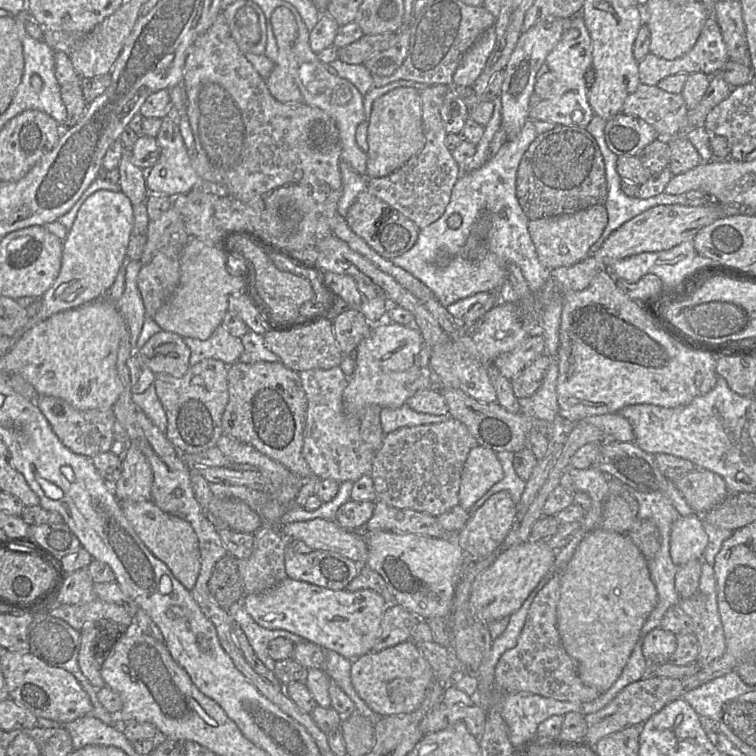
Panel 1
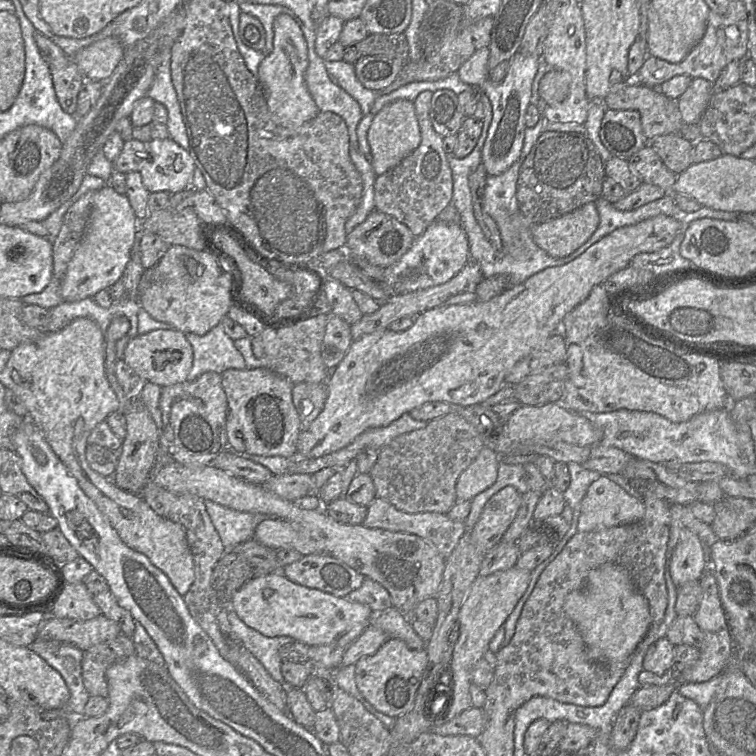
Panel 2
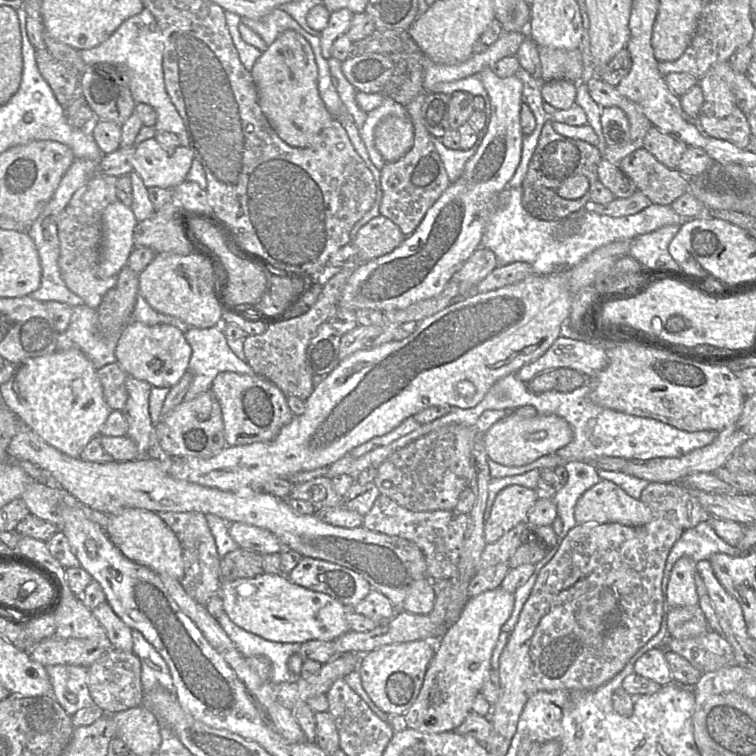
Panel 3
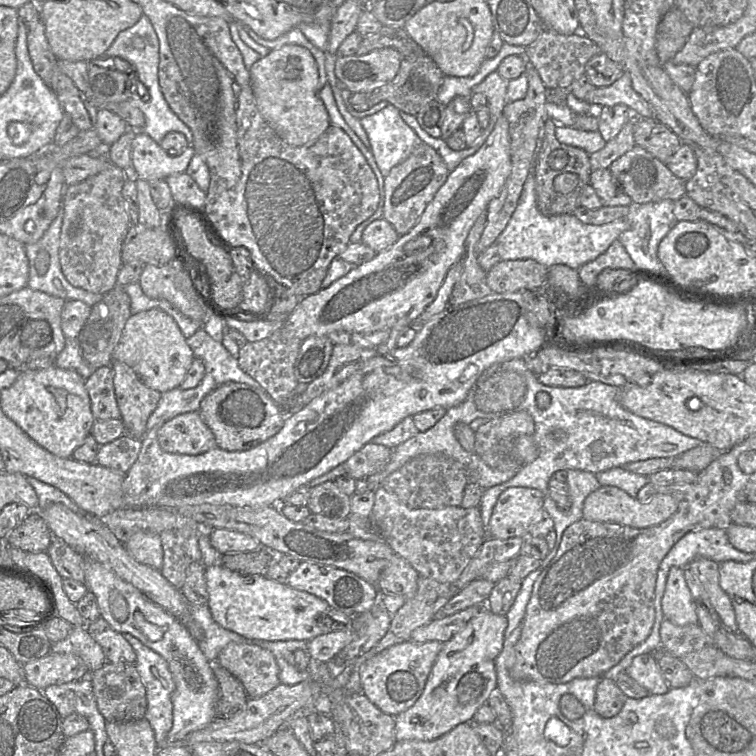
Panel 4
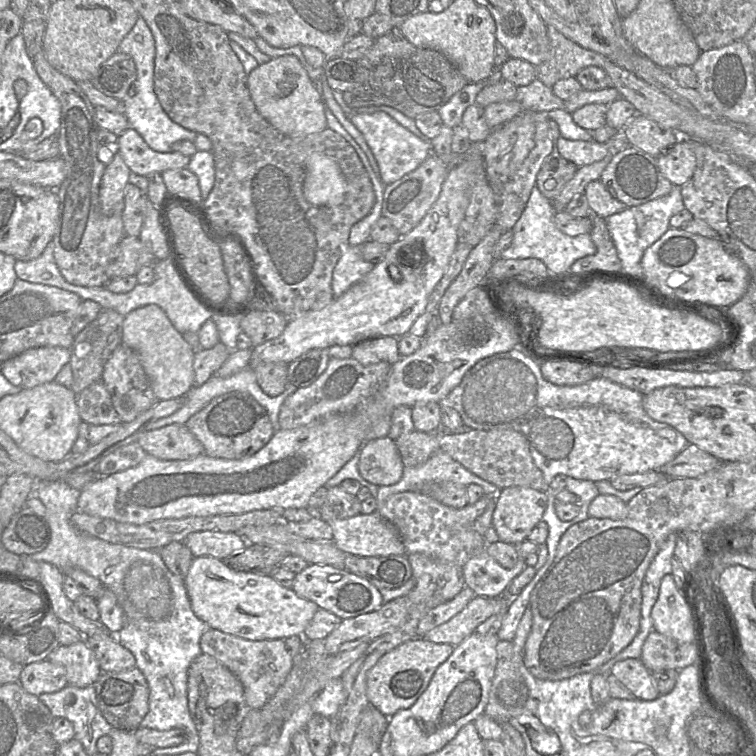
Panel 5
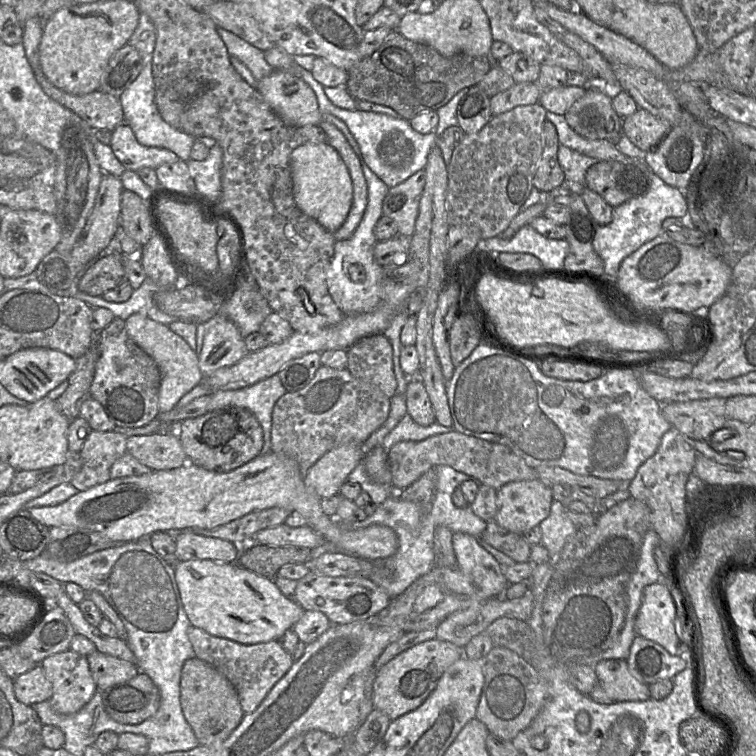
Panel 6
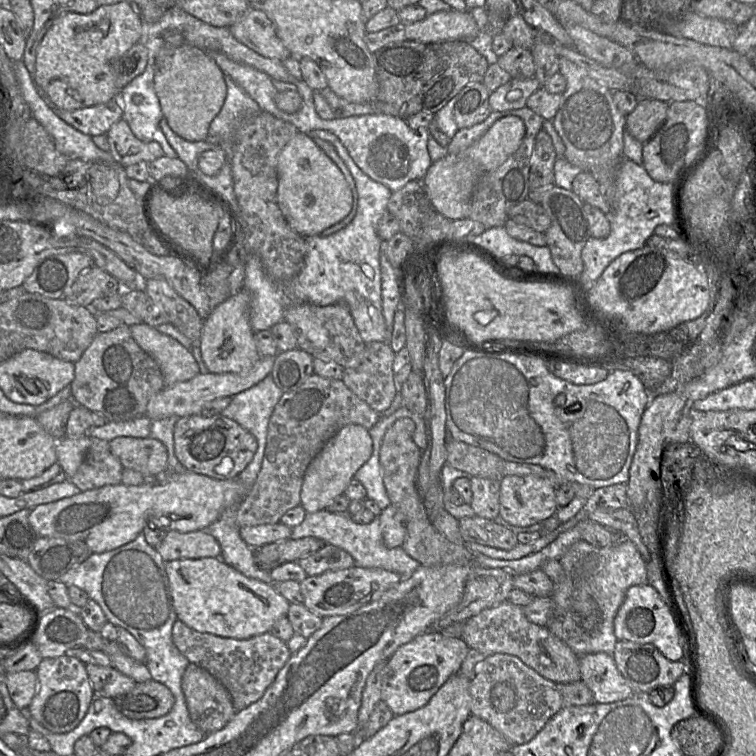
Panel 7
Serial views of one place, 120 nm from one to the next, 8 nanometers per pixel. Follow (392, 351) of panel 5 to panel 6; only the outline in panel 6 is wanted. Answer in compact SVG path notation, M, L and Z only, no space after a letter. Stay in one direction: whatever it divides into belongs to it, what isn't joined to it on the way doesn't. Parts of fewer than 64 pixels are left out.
M383 333L364 337L349 347L346 369L355 378L377 386L388 398L397 393L392 346Z

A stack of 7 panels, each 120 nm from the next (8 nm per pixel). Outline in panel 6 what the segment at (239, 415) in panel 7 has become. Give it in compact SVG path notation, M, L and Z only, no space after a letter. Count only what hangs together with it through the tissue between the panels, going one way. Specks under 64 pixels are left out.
M274 374L251 386L236 389L214 391L207 406L207 412L225 406L236 406L249 410L260 423L263 430L263 448L261 454L270 452L272 411L276 401L287 393L278 374Z

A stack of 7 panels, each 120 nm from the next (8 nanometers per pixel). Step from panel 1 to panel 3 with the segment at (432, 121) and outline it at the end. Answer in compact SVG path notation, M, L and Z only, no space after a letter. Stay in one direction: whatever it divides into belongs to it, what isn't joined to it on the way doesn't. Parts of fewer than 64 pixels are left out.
M427 94L416 96L406 106L409 118L414 125L412 148L399 160L386 163L380 170L383 192L379 207L380 215L395 223L404 236L409 236L416 230L428 209L450 185L445 167L431 140L431 134L425 128L421 118L421 109Z

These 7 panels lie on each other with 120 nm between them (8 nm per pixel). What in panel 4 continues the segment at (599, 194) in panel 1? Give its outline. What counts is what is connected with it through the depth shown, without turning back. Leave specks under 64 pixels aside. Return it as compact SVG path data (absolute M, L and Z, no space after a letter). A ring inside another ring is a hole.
M550 118L546 120L544 139L534 167L535 177L535 200L538 210L547 216L573 214L579 207L579 196L582 188L589 184L591 173L590 155L583 149L563 144L556 137L556 125ZM564 173L574 173L578 176L578 185L568 194L561 194L554 189L554 179Z

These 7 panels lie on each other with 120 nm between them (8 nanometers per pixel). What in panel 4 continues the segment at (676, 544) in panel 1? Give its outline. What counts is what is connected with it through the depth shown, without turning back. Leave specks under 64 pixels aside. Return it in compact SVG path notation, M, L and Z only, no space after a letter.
M672 567L669 570L662 598L662 612L665 619L678 626L698 623L695 604L683 568Z

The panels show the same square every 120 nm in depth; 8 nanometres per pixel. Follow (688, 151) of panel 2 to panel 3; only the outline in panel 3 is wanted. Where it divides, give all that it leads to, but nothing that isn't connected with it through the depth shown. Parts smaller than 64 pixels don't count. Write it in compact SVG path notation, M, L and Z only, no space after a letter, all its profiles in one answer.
M652 126L647 131L641 148L646 149L666 167L676 169L686 144L677 135Z

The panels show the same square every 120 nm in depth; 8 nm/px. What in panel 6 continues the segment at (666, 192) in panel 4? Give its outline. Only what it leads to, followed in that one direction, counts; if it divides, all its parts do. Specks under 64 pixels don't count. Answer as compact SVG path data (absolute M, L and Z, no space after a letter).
M627 157L626 161L598 161L585 174L585 186L598 193L613 208L644 194L650 185L649 167L643 159Z

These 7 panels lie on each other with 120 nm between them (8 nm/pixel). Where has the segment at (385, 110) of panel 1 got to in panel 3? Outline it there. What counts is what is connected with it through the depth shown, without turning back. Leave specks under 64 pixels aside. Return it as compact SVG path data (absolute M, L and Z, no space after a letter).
M409 115L408 118L384 118L375 129L374 143L386 163L403 157L414 143L414 127Z

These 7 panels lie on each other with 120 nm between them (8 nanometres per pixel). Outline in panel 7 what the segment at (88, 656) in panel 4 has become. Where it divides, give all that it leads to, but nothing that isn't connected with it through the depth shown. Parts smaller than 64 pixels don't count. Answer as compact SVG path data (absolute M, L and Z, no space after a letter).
M72 655L43 658L35 670L39 687L28 712L39 724L53 733L73 730L84 718L93 695L85 663Z

